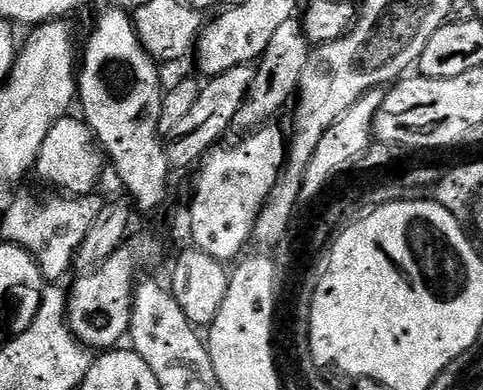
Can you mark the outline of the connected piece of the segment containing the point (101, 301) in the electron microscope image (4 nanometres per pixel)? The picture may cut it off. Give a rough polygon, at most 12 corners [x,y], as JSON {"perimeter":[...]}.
{"perimeter":[[131,243],[77,276],[68,325],[81,345],[111,351],[132,328]]}

